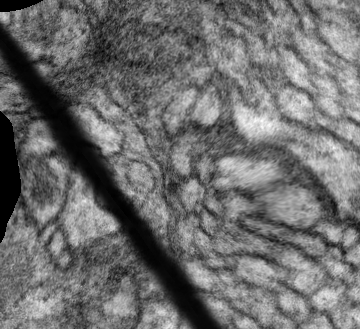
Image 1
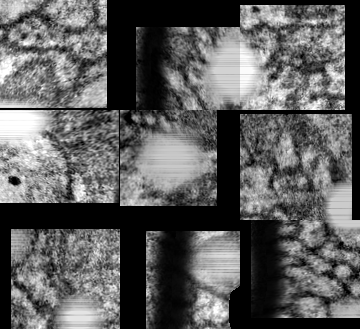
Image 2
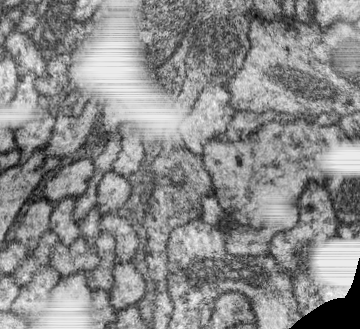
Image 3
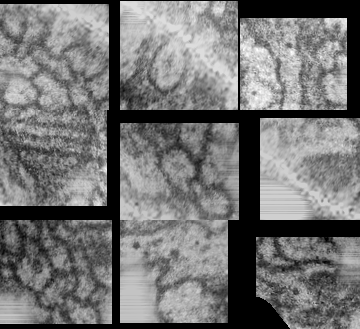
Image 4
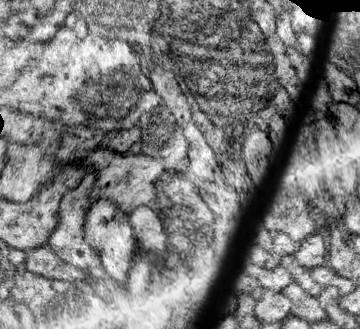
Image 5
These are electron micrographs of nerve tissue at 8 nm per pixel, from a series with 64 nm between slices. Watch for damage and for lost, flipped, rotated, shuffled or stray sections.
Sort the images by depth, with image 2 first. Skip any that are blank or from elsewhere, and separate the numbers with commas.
2, 5, 4, 1, 3

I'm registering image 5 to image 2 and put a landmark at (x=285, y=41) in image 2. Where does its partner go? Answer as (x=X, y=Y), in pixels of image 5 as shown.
(x=79, y=139)

